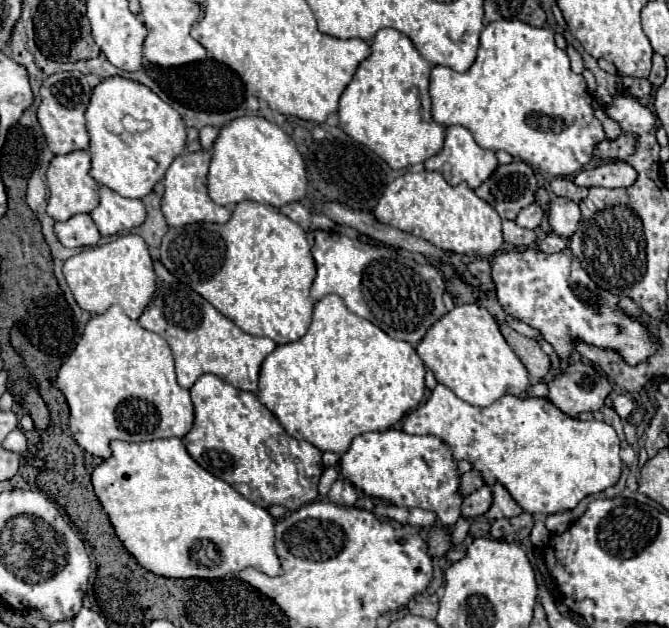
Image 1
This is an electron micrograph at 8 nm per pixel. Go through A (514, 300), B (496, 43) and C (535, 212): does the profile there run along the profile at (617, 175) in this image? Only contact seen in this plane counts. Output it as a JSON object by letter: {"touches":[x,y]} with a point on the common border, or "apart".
{"A":"apart","B":{"touches":[580,170]},"C":"apart"}

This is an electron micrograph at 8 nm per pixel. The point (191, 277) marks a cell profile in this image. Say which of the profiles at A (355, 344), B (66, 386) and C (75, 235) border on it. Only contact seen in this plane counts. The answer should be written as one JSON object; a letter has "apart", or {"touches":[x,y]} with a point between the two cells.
{"A":{"touches":[305,330]},"B":"apart","C":"apart"}

